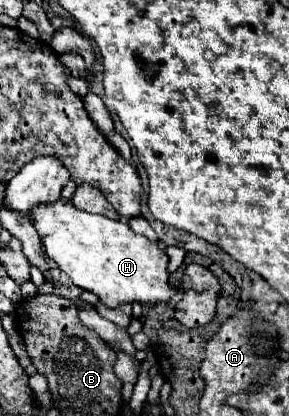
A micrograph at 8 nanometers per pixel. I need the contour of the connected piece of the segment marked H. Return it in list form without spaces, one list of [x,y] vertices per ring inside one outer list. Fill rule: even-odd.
[[[70,200],[36,206],[30,212],[30,218],[40,234],[44,254],[54,260],[76,286],[94,292],[108,308],[122,302],[158,304],[170,300],[166,252],[148,238],[134,234],[124,220],[114,222],[104,216],[88,214],[74,208]]]

